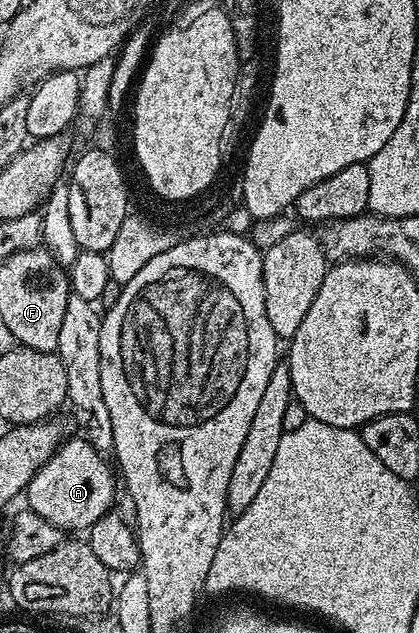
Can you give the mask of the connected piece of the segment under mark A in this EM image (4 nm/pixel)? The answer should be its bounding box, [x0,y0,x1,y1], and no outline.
[26,438,118,530]

